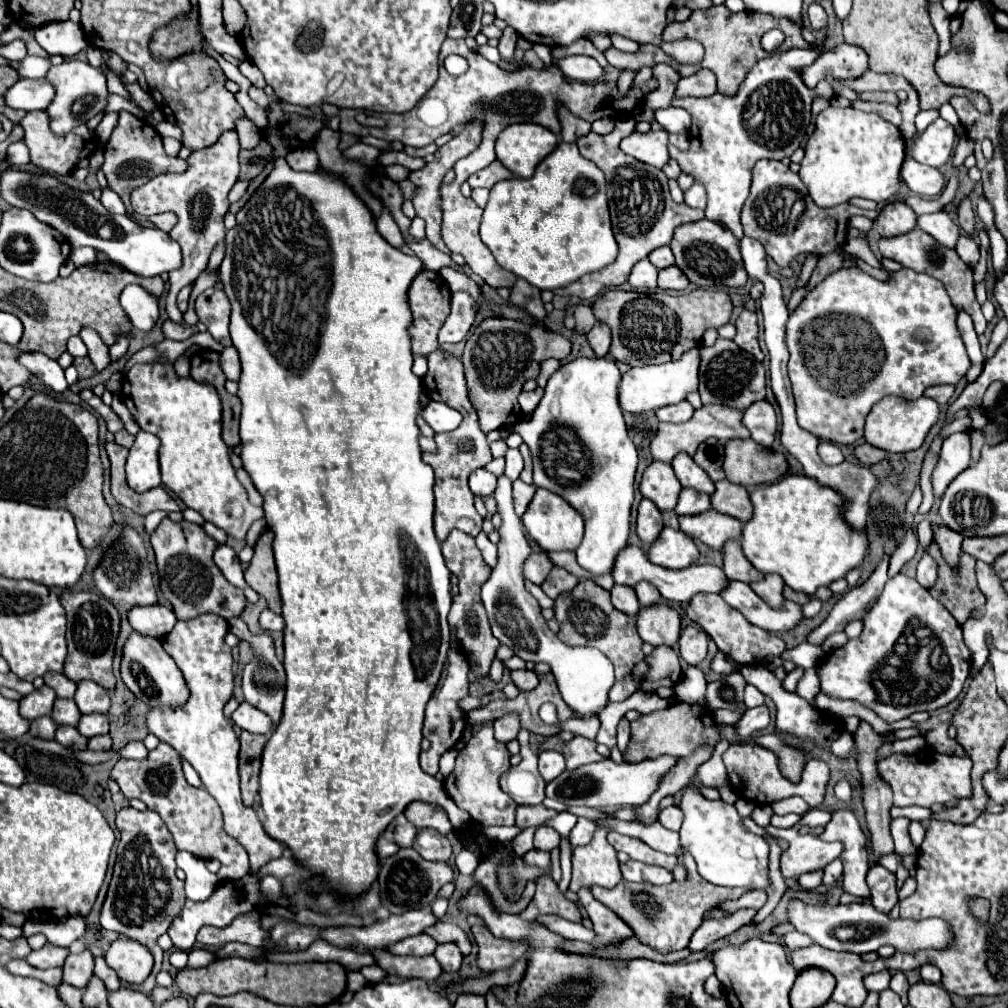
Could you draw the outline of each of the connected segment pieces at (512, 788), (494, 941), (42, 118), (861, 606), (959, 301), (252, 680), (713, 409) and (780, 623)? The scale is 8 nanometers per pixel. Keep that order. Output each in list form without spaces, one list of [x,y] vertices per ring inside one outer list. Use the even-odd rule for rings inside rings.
[[[521,730],[517,736],[521,744],[523,762],[511,766],[501,776],[501,790],[507,792],[517,804],[541,804],[545,798],[547,782],[541,778],[537,770],[537,754],[529,748],[529,730]]]
[[[473,926],[473,936],[479,946],[479,966],[483,972],[495,972],[501,968],[511,968],[517,958],[521,958],[529,944],[525,940],[505,940],[495,938],[485,926]]]
[[[43,110],[27,112],[27,116],[21,120],[21,126],[25,130],[23,142],[31,150],[31,164],[37,166],[41,172],[51,174],[51,176],[65,176],[65,174],[69,174],[77,166],[77,162],[81,158],[89,158],[93,154],[93,150],[97,148],[95,132],[89,130],[85,124],[75,126],[71,132],[67,132],[63,136],[53,134],[51,128],[49,128],[49,116]]]
[[[885,554],[875,572],[861,586],[851,588],[839,598],[827,620],[809,634],[807,642],[821,646],[829,634],[841,632],[851,620],[863,618],[865,612],[875,604],[877,596],[883,592],[883,586],[887,582],[887,568],[889,568],[889,554]]]
[[[915,228],[915,230],[907,232],[907,234],[895,236],[895,238],[881,238],[881,240],[879,240],[879,250],[881,250],[883,258],[891,258],[891,260],[903,264],[905,268],[911,268],[911,270],[915,270],[915,272],[923,272],[923,274],[929,274],[929,276],[941,280],[953,305],[965,310],[965,312],[973,318],[977,334],[983,334],[983,332],[985,332],[987,320],[983,318],[981,306],[979,306],[979,302],[975,300],[973,268],[967,266],[967,264],[959,258],[959,254],[957,254],[955,250],[941,246],[933,236],[929,236],[929,234],[923,232],[921,228]]]
[[[259,632],[255,636],[249,636],[247,642],[253,650],[253,660],[243,670],[245,700],[249,704],[261,708],[265,714],[269,714],[273,724],[277,724],[281,714],[283,714],[283,700],[285,700],[285,670],[283,670],[283,664],[277,660],[273,638],[267,632]]]
[[[705,404],[699,410],[695,410],[693,418],[683,422],[683,424],[659,424],[659,432],[651,442],[651,454],[655,460],[661,462],[671,462],[679,452],[687,452],[689,456],[695,454],[695,450],[699,448],[701,442],[705,442],[707,438],[717,438],[717,440],[731,440],[731,438],[749,438],[749,430],[743,426],[741,422],[743,418],[743,410],[739,408],[729,408],[729,406],[721,406],[721,404]]]
[[[729,582],[729,588],[721,592],[725,602],[739,610],[751,624],[769,632],[793,630],[801,620],[801,606],[787,600],[781,608],[767,606],[745,582]]]

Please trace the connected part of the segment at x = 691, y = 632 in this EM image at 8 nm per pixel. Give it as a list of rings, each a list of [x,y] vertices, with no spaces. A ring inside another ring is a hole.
[[[687,626],[679,638],[679,652],[687,664],[701,664],[707,656],[707,634],[699,626]]]

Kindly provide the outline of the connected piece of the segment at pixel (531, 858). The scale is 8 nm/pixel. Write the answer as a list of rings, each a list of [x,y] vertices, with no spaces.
[[[531,850],[531,852],[527,852],[527,854],[523,856],[523,860],[525,860],[527,864],[539,866],[541,870],[549,870],[549,864],[551,864],[551,860],[549,860],[549,852],[539,852],[539,850]]]

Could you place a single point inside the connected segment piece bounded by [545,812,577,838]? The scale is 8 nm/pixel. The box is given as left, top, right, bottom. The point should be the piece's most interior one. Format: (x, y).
(563, 823)

